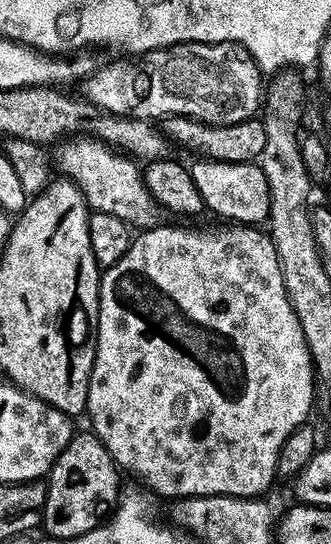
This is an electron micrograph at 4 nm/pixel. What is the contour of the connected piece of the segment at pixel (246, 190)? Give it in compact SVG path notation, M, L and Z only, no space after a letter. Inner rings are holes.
M200 158L195 161L196 165L191 165L190 171L192 173L192 177L194 178L194 184L198 186L198 192L202 194L202 198L204 199L204 207L210 213L213 212L216 216L221 216L221 221L224 222L235 222L240 226L260 226L265 223L268 219L268 209L272 206L272 198L268 194L268 183L266 182L266 174L262 174L262 170L260 169L259 163L253 162L251 164L239 164L238 162L218 162L217 160L210 160L207 158Z

